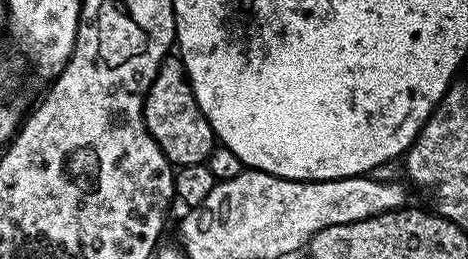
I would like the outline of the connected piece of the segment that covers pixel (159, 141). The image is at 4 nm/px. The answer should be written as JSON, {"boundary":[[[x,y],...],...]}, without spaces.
{"boundary":[[[168,54],[161,62],[147,95],[143,98],[143,126],[148,136],[155,139],[155,144],[172,165],[201,164],[210,161],[212,152],[217,147],[215,133],[203,117],[199,101],[191,88],[191,79],[187,77],[187,68],[183,57]]]}

